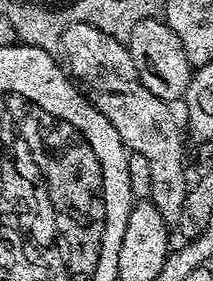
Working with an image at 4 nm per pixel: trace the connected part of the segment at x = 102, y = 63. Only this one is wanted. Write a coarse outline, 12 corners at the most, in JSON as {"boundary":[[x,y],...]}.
{"boundary":[[87,23],[59,37],[68,72],[146,158],[148,200],[177,225],[190,184],[176,112],[122,41]]}

